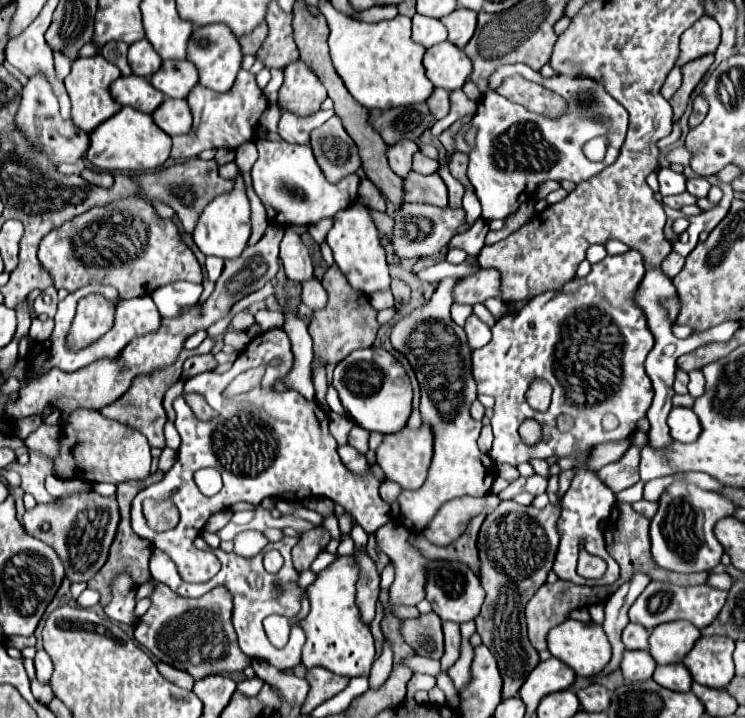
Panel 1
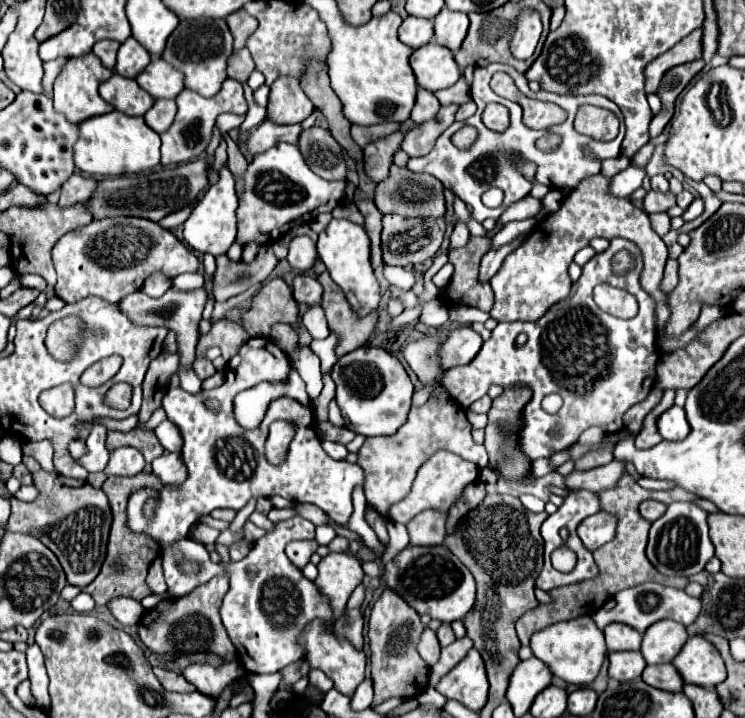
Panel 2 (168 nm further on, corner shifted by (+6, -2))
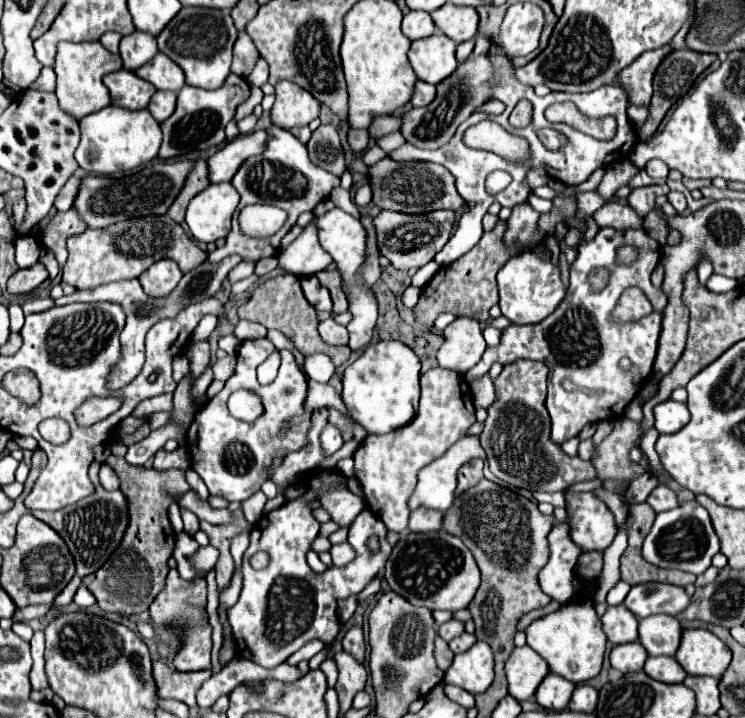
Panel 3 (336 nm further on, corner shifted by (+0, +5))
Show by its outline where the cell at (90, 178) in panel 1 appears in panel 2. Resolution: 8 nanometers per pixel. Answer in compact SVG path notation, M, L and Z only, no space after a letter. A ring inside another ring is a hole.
M73 173L65 185L61 187L61 199L59 199L59 205L61 207L69 207L69 205L75 205L79 201L85 201L89 199L95 189L97 189L99 181L93 179L93 177L83 177L79 173Z

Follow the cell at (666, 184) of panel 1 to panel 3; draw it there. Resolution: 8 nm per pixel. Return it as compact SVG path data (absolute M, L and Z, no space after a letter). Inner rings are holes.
M651 160L651 162L645 164L645 172L647 172L651 178L667 178L669 168L667 168L661 160Z

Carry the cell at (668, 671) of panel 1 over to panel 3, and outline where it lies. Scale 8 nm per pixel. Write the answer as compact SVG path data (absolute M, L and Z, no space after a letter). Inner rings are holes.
M655 656L655 658L647 658L643 670L659 682L667 682L667 684L679 684L685 680L685 670L679 666L679 662L671 656Z

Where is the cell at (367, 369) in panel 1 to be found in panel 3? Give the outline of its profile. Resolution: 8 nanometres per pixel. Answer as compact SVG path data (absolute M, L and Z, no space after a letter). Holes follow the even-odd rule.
M397 340L369 344L363 354L343 374L343 402L355 422L363 424L369 434L397 430L411 422L419 402L419 358Z

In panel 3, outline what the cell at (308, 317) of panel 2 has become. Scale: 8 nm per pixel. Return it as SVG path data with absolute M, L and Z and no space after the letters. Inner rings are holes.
M327 318L325 322L319 324L319 334L331 346L347 346L347 342L349 342L347 328L337 324L333 318Z

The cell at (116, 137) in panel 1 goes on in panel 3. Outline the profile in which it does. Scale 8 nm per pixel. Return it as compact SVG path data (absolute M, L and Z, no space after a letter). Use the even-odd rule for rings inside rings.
M107 106L79 120L81 142L75 150L75 160L79 166L91 174L109 176L117 170L131 170L139 164L151 162L161 146L159 122L149 114L149 110L125 110L117 106Z

